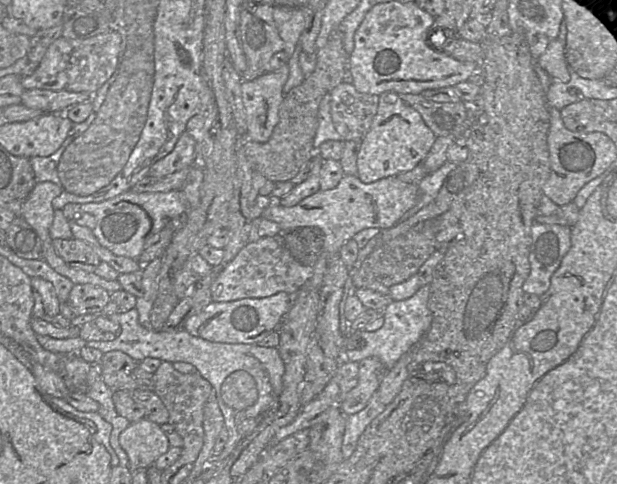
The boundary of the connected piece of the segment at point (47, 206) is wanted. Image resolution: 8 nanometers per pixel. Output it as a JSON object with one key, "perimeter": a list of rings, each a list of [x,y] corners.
{"perimeter":[[[50,181],[36,183],[29,195],[22,200],[21,216],[39,235],[43,244],[43,259],[58,273],[69,278],[74,284],[92,284],[112,293],[122,290],[117,279],[107,280],[94,272],[70,267],[55,251],[50,227],[54,219],[53,199],[61,188]]]}

